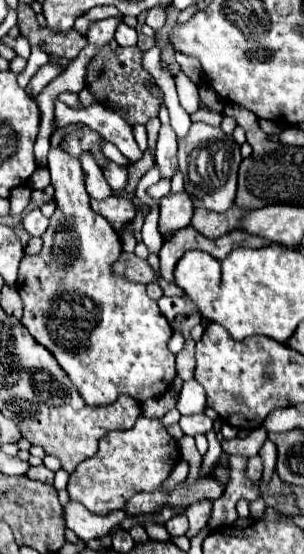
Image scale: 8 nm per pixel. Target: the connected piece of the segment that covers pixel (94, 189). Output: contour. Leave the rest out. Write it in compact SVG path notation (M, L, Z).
M84 155L80 159L80 163L82 163L82 169L86 173L86 191L88 191L88 195L92 199L106 199L108 195L112 195L112 189L110 189L110 185L104 179L102 169L96 167L94 157L92 155Z

